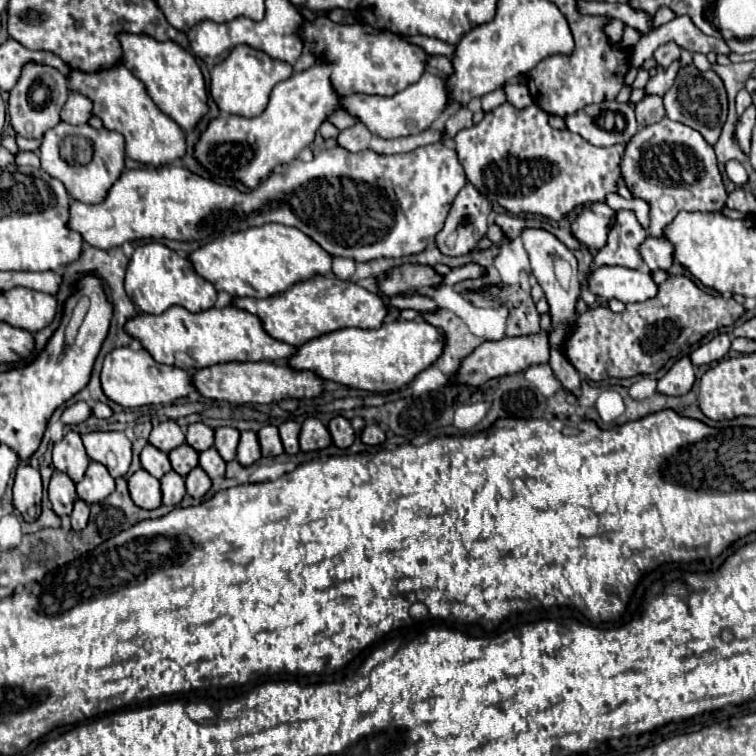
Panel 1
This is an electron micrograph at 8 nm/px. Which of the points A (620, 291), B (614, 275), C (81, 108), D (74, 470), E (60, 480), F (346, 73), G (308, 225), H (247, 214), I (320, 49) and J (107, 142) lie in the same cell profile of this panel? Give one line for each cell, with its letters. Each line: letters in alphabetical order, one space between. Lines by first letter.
A B
C
D
E
F I
G H
J

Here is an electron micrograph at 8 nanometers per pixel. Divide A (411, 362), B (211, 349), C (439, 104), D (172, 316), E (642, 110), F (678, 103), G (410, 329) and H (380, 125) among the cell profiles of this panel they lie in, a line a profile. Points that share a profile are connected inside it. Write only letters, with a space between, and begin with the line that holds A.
A G
B D
C H
E
F

